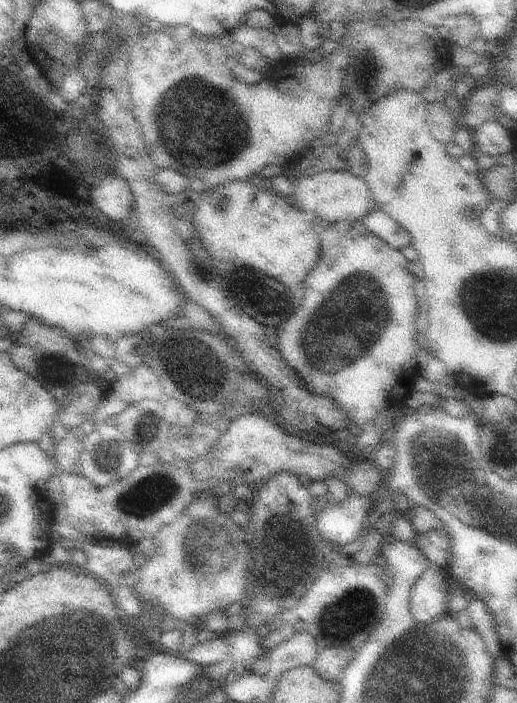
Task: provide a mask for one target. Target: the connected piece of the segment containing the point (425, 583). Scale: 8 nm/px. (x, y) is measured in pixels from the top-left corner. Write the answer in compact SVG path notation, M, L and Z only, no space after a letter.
M429 566L411 592L411 614L417 620L417 626L431 624L445 616L449 610L449 600L443 572Z

